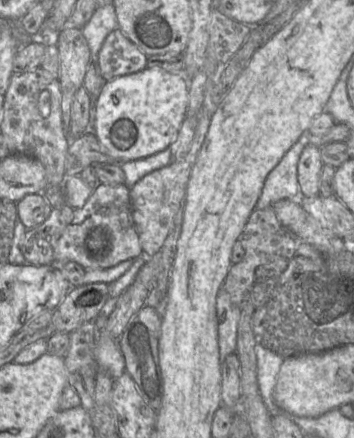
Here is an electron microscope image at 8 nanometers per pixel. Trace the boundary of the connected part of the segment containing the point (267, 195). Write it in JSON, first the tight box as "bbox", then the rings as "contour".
{"bbox":[255,136,309,209],"contour":[[[302,136],[267,175],[255,209],[273,207],[280,200],[296,200],[300,197],[297,167],[309,136]]]}

